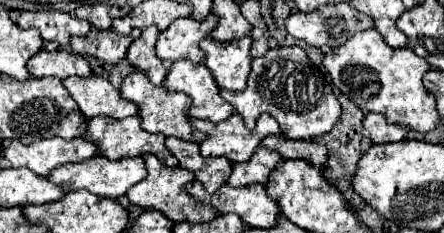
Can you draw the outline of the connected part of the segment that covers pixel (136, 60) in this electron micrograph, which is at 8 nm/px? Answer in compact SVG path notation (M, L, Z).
M148 26L146 30L142 30L142 36L132 42L132 46L128 48L128 54L126 54L126 60L130 62L130 66L142 70L154 86L160 86L166 78L166 72L168 72L164 68L164 62L154 52L154 44L156 44L158 34L160 32L156 26Z

